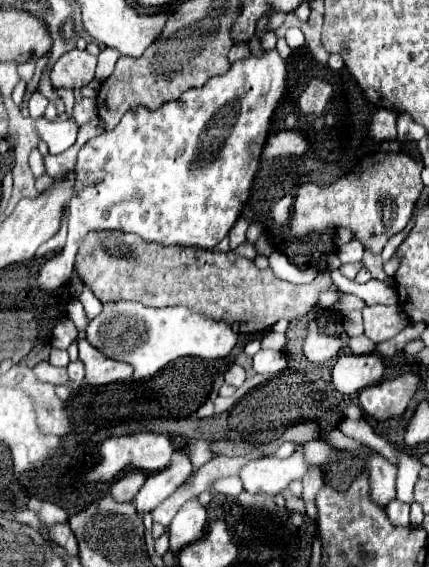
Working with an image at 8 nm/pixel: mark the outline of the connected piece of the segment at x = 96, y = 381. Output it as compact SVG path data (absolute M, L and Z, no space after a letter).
M82 340L78 344L80 360L85 368L85 383L92 386L104 386L112 382L126 382L132 376L132 366L126 362L116 362L106 358L100 350Z

